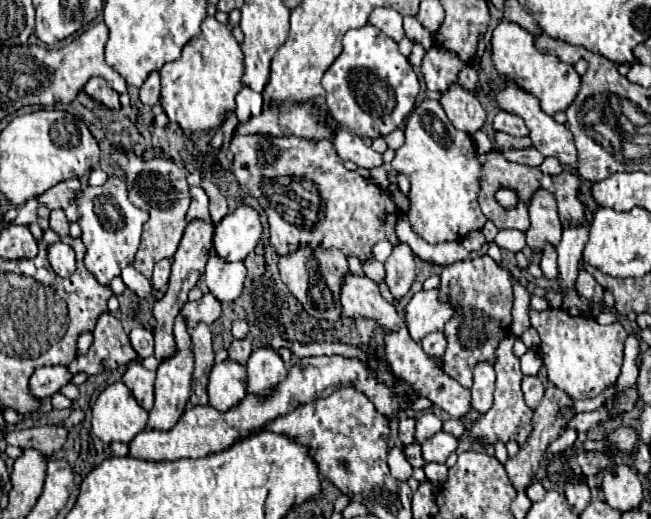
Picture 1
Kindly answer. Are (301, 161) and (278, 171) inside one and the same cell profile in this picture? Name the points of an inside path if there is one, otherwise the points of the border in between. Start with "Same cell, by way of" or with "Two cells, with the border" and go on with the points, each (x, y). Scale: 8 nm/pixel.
Same cell, by way of (289, 163)

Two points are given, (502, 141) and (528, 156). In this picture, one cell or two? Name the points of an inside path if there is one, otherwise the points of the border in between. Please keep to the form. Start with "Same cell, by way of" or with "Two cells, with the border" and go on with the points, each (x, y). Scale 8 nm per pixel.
Two cells, with the border (500, 150), (508, 151), (511, 149), (526, 149), (527, 147), (532, 146)

